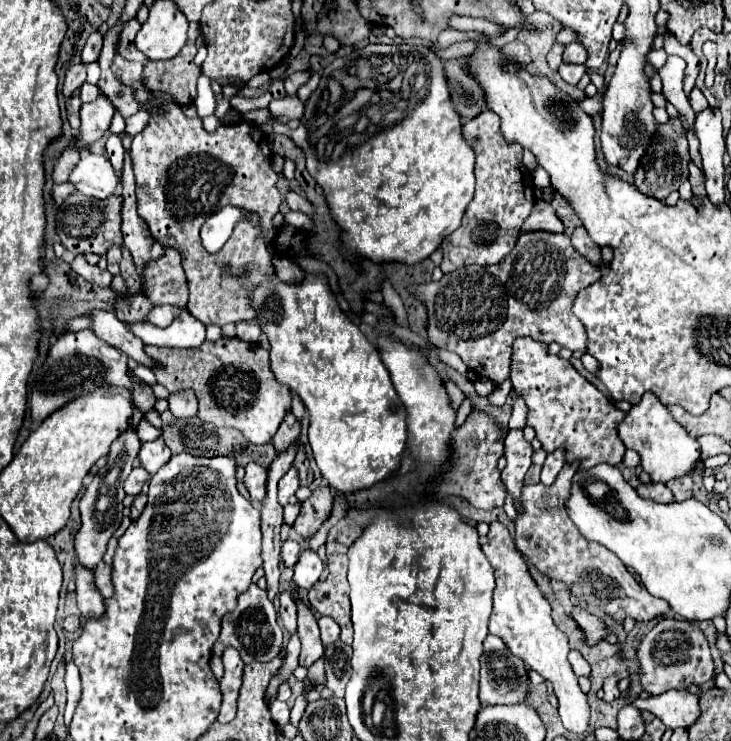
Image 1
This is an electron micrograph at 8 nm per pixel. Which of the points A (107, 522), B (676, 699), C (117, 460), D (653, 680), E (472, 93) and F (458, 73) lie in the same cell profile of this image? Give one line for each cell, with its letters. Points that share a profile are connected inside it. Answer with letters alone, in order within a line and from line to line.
A C
B
D
E F

